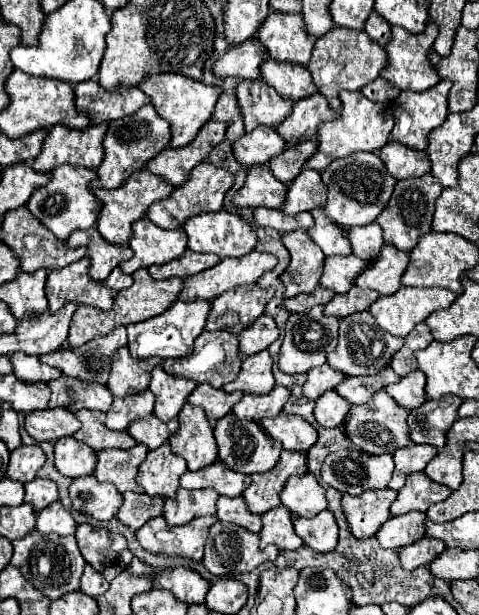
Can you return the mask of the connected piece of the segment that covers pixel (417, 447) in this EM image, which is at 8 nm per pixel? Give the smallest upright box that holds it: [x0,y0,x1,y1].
[389,444,437,490]

